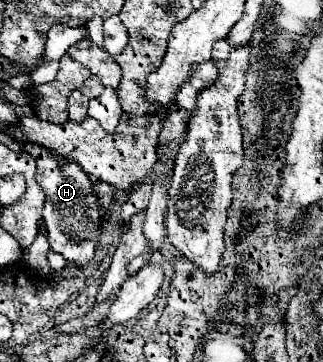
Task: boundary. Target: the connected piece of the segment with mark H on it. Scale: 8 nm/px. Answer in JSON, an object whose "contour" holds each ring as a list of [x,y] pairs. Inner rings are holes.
{"contour":[[[25,144],[25,150],[35,156],[37,160],[37,184],[45,192],[45,210],[43,220],[47,224],[48,242],[50,249],[65,258],[65,268],[59,272],[59,276],[65,276],[65,270],[69,266],[85,268],[95,254],[99,236],[101,236],[101,214],[99,214],[99,202],[91,192],[91,180],[89,176],[77,166],[77,162],[67,160],[65,168],[57,166],[57,158],[49,154],[47,148],[39,144]],[[77,216],[77,220],[75,220]],[[79,216],[85,216],[79,220]],[[71,246],[71,248],[69,248]]]}

